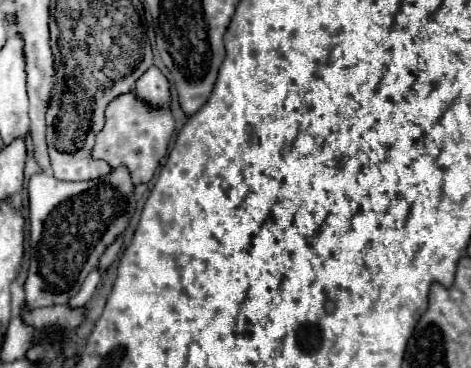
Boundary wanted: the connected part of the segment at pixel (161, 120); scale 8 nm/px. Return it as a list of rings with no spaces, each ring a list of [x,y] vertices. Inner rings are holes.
[[[133,93],[121,95],[115,101],[109,103],[107,111],[107,123],[103,131],[97,135],[97,145],[95,145],[95,159],[107,159],[111,167],[127,165],[133,177],[133,183],[149,183],[151,177],[155,175],[161,159],[167,155],[171,135],[175,131],[175,119],[169,109],[151,109],[145,103],[139,103]],[[141,135],[143,135],[143,145],[147,147],[149,143],[153,145],[153,157],[143,157],[141,161]]]

